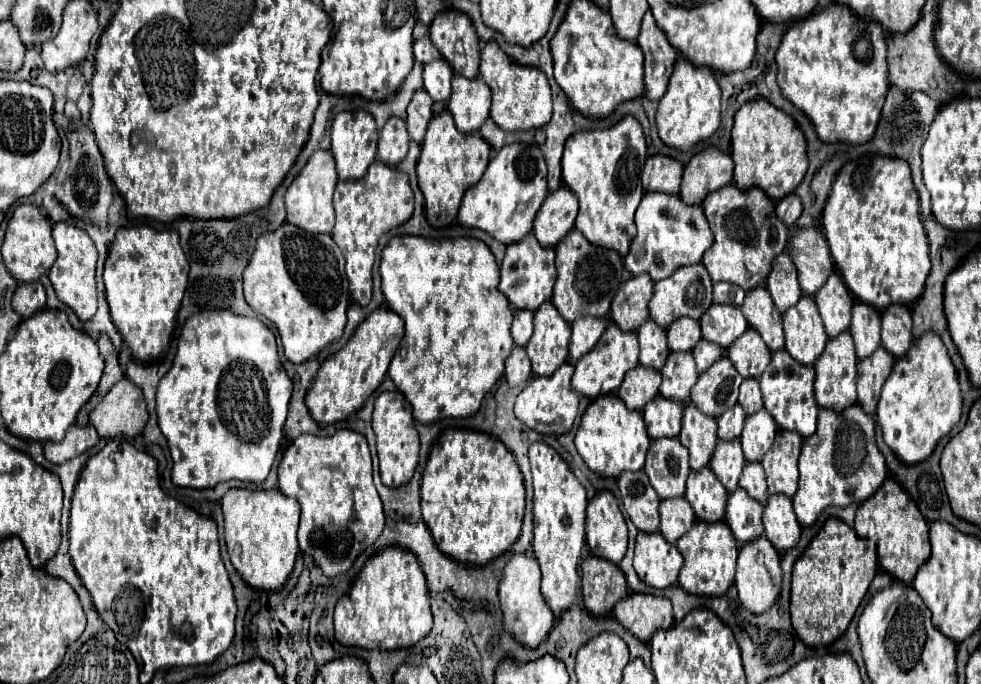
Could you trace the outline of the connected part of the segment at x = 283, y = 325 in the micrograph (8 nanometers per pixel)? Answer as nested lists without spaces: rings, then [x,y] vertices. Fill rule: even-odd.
[[[291,223],[263,233],[243,271],[243,293],[257,315],[275,323],[283,353],[291,363],[315,357],[325,345],[341,337],[347,323],[349,289],[345,261],[341,249],[327,233],[307,233]]]

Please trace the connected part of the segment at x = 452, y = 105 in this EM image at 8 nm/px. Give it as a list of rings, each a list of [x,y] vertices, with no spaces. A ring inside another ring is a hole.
[[[455,77],[451,83],[451,99],[447,109],[451,111],[455,125],[461,133],[479,131],[483,121],[489,117],[491,91],[481,79]]]

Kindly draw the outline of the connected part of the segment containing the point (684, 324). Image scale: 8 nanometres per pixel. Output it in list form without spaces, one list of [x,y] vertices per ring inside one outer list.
[[[681,317],[679,321],[673,321],[673,325],[667,327],[667,339],[671,351],[691,351],[701,339],[699,321],[689,317]]]

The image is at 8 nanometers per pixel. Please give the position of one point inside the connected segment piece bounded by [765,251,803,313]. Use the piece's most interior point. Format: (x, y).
(782, 283)

